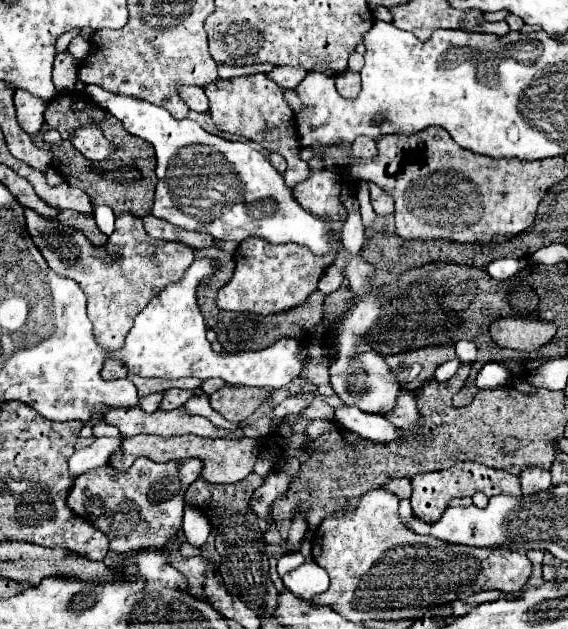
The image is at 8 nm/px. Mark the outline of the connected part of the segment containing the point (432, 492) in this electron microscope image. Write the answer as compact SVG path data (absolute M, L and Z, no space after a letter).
M459 462L459 464L455 464L447 470L417 474L417 476L411 478L411 486L413 486L413 494L411 494L413 516L427 522L427 524L437 522L443 516L443 512L447 510L447 506L453 498L473 496L475 492L483 492L485 496L495 496L495 494L521 496L519 476L509 474L509 472L501 472L501 470L493 470L493 468L477 464L477 462Z

